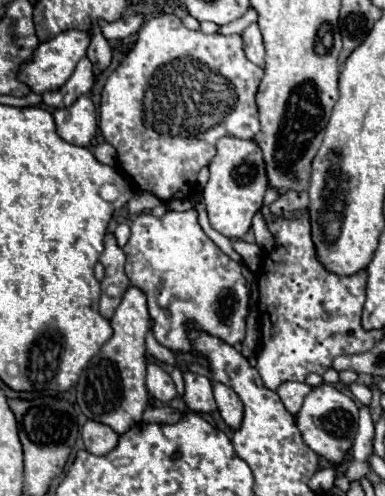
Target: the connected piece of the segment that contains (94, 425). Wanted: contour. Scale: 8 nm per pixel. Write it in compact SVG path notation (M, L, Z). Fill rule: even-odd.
M87 422L83 426L81 436L85 442L85 450L95 456L109 454L119 442L119 436L113 430L109 430L109 426L99 424L99 422Z

